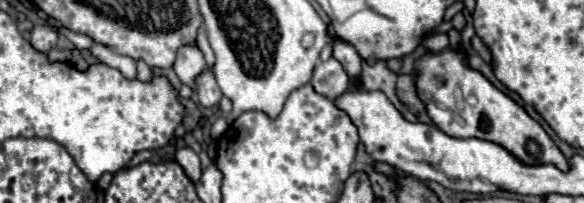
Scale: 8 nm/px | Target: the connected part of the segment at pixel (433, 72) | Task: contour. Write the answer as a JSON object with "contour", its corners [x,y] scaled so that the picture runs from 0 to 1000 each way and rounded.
{"contour":[[[791,207],[784,236],[767,227],[747,266],[729,256],[719,276],[709,305],[709,404],[736,591],[767,670],[839,690],[863,719],[897,808],[952,808],[959,837],[973,837],[966,759],[935,660],[935,640],[914,581],[908,581],[890,512],[839,414],[829,365],[801,325]]]}

